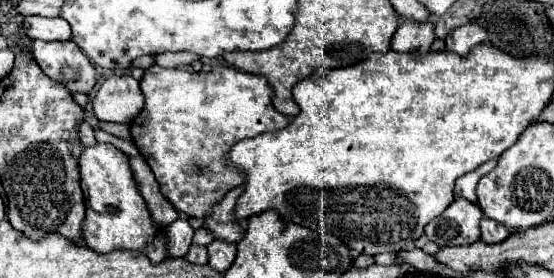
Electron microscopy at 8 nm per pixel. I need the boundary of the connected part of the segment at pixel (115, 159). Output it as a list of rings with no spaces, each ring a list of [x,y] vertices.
[[[96,144],[86,148],[80,156],[80,184],[86,198],[86,218],[82,222],[82,238],[94,252],[112,250],[138,250],[150,258],[150,262],[162,262],[168,254],[166,230],[158,226],[138,192],[132,176],[130,158],[112,144]]]

